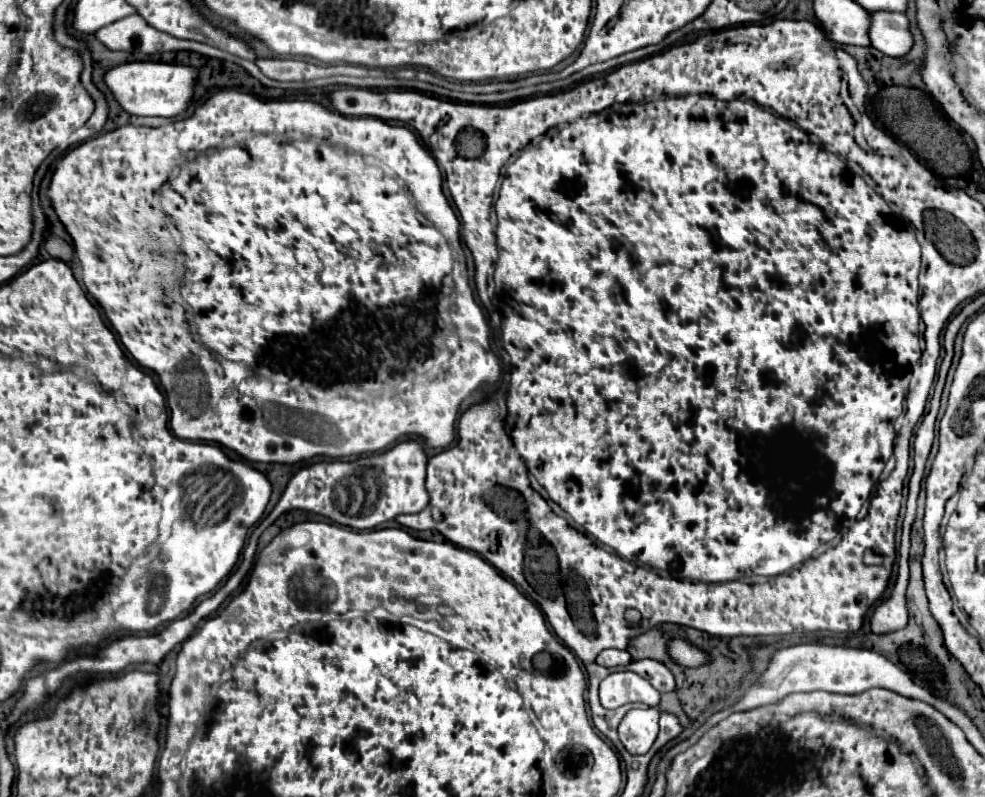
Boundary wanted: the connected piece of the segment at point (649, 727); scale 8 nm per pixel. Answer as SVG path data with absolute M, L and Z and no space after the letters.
M658 708L630 710L620 722L618 734L630 754L645 754L658 736Z

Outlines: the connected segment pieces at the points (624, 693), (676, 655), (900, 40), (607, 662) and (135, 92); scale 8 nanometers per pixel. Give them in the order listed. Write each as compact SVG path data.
M614 672L600 684L602 706L624 706L628 702L640 702L655 707L660 693L634 672Z
M672 640L668 644L668 650L670 650L672 660L676 660L678 664L688 666L688 668L696 668L696 666L708 662L708 656L686 640Z
M870 12L868 38L872 48L894 58L908 54L914 42L902 12Z
M604 650L596 662L602 666L626 666L632 662L632 658L626 650Z
M126 62L110 68L104 82L118 100L118 104L134 116L178 116L190 104L198 72L190 66L166 62Z

